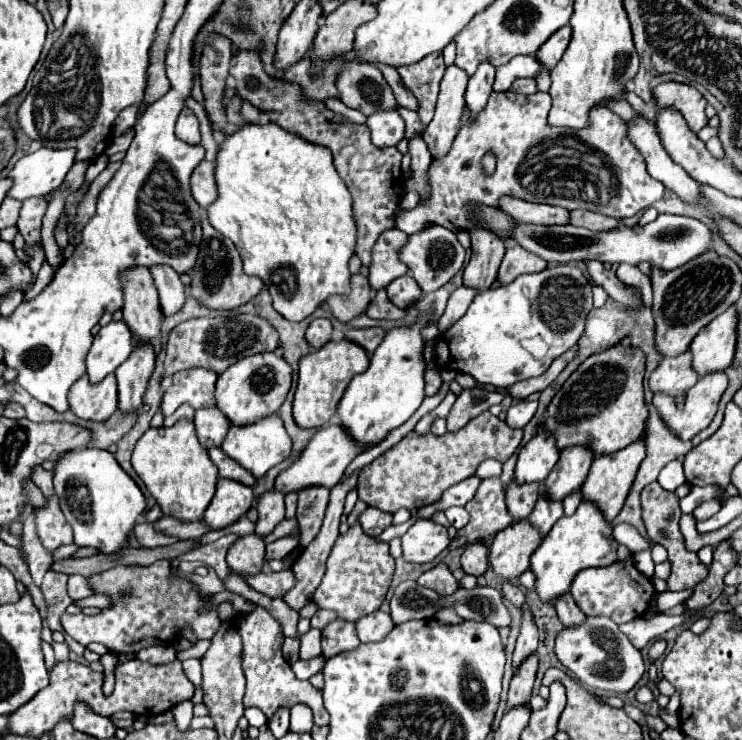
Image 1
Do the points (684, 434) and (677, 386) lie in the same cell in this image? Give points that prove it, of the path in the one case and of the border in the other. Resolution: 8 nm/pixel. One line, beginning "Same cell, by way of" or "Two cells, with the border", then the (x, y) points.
Two cells, with the border (655, 394), (670, 395), (675, 400), (676, 406), (683, 409), (687, 391), (691, 390), (691, 387), (700, 377)

